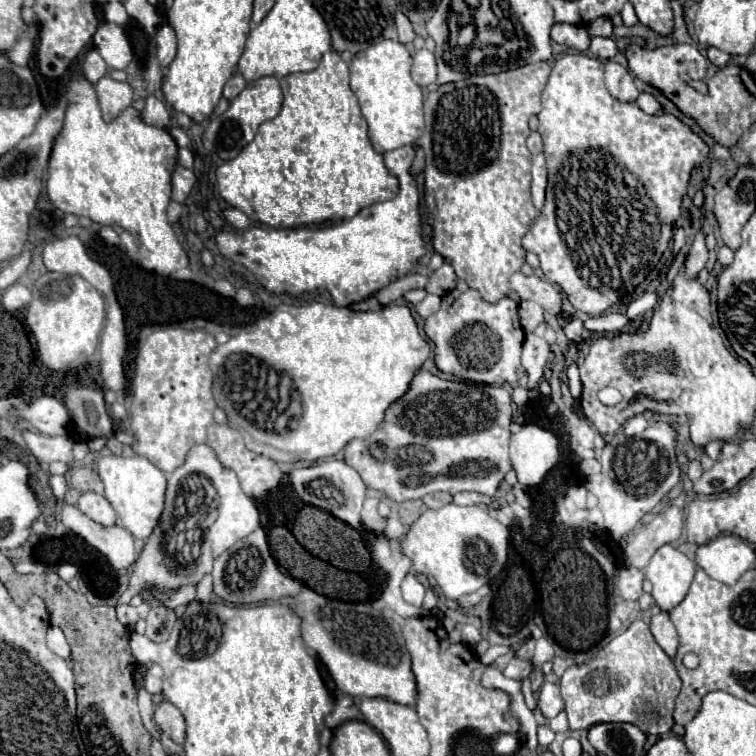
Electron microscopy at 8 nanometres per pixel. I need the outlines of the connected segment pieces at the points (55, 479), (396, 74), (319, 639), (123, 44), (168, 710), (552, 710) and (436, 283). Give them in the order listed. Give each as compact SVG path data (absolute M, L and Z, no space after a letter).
M52 475L50 477L50 485L52 485L52 491L54 491L54 497L58 501L62 501L62 497L66 493L66 479L62 475Z
M380 41L354 55L350 63L350 87L368 121L368 135L378 153L412 145L424 133L422 89L410 77L412 55L400 41Z
M308 587L296 595L296 613L302 617L302 635L310 649L314 649L320 661L328 667L336 687L350 697L382 697L400 705L416 707L418 687L412 673L412 659L406 649L404 637L396 623L386 621L378 609L370 603L346 603L338 599L328 599Z
M102 23L94 33L94 47L112 69L126 69L132 61L132 47L124 29L116 23Z
M164 699L156 707L154 721L158 723L158 727L162 729L164 735L168 735L174 743L184 745L184 741L186 741L186 723L184 723L184 715L180 713L178 707L174 707L170 701Z
M544 681L540 695L538 695L538 709L546 719L556 717L564 709L564 701L560 695L560 689L554 681Z
M444 263L440 269L430 273L430 281L426 285L426 291L444 297L452 289L456 289L456 281L458 281L458 275L456 275L454 267L450 263Z

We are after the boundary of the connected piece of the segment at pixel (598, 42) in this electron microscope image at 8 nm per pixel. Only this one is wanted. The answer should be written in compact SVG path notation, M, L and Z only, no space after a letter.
M592 37L590 41L590 53L598 59L612 59L616 51L616 41L610 37Z

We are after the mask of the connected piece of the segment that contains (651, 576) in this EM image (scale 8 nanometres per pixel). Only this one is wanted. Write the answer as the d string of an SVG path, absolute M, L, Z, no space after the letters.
M662 545L650 559L646 579L652 583L652 597L662 611L670 611L680 603L696 575L696 563L674 545Z

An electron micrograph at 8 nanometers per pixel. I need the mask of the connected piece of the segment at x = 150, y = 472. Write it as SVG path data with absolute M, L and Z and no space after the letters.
M102 455L98 459L98 475L104 483L104 497L118 515L118 523L136 539L146 541L158 525L166 501L166 475L140 455Z

